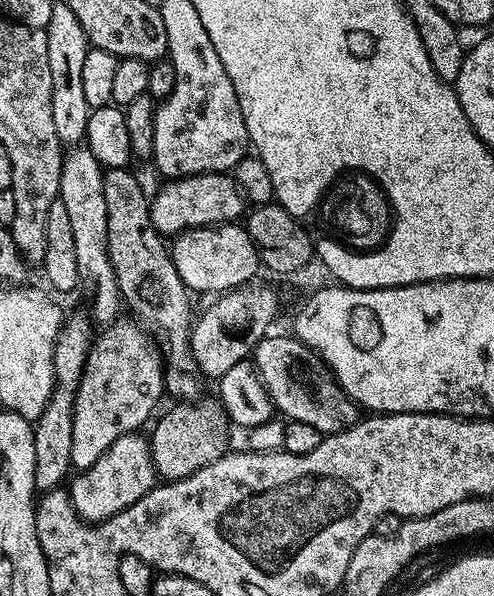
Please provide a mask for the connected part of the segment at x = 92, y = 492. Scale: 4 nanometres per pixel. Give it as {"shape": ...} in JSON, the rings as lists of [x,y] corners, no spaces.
{"shape":[[[132,432],[121,436],[87,471],[74,475],[75,483],[69,486],[71,505],[74,506],[76,514],[83,522],[87,524],[104,522],[107,518],[120,514],[125,508],[137,504],[137,500],[141,500],[141,496],[145,496],[157,485],[156,470],[151,458],[152,447],[149,445],[148,439],[143,439],[141,435],[142,433]]]}

